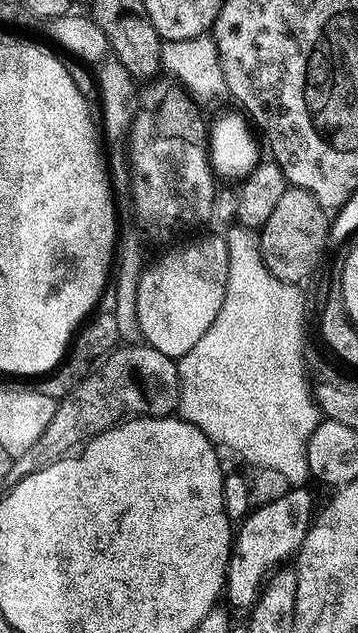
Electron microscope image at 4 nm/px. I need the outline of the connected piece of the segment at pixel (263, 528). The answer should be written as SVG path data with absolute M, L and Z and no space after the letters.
M304 486L289 487L289 492L282 493L277 500L272 500L261 508L253 507L244 517L234 536L234 555L228 560L226 604L229 609L253 609L270 573L279 569L283 560L291 561L299 553L308 530L314 523L312 496L306 489Z

